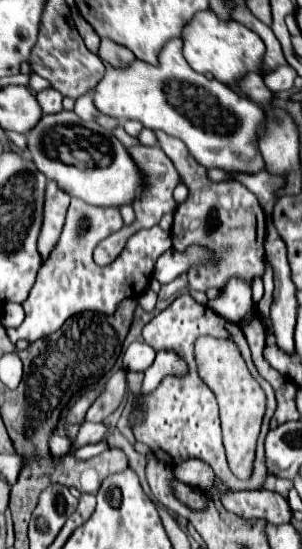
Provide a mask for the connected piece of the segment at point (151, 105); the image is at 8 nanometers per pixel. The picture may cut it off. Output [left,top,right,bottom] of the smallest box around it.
[93,39,265,179]

